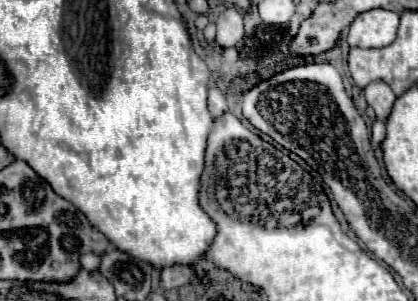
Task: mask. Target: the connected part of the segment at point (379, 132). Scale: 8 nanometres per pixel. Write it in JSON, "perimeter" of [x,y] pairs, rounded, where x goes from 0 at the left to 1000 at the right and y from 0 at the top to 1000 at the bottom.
{"perimeter":[[[900,402],[900,409],[890,415],[890,475],[895,475],[895,488],[909,495],[919,462],[923,462],[923,415],[909,409],[909,402]]]}

